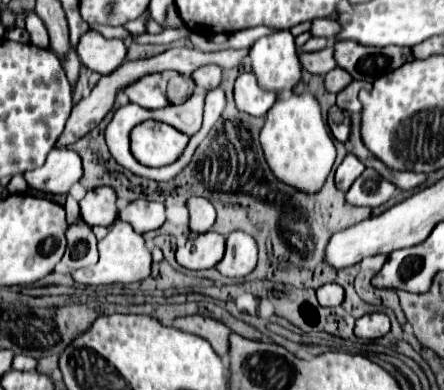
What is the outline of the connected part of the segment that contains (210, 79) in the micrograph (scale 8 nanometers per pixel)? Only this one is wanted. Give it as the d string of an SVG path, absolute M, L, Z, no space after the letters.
M204 65L200 69L196 69L192 73L192 79L198 87L202 89L212 89L212 87L218 87L220 85L220 79L222 79L222 69L216 67L216 65Z

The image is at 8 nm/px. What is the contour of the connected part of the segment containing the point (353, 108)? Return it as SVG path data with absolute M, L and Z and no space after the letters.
M352 81L348 87L344 87L340 93L338 93L338 99L336 99L336 105L340 109L346 109L350 113L360 113L362 111L362 105L358 101L358 91L362 87L366 87L368 83L362 83L362 81Z

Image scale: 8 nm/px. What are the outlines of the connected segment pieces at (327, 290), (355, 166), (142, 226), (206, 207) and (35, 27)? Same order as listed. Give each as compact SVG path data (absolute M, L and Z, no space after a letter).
M336 283L322 285L320 289L316 289L316 295L318 295L318 301L322 307L338 307L344 301L344 289Z
M346 155L340 167L336 169L336 187L340 191L348 191L350 185L360 177L362 171L364 171L364 165L354 155Z
M136 199L118 211L118 219L130 223L136 233L146 233L146 231L154 231L154 229L162 227L162 223L166 219L164 211L166 209L162 203Z
M190 197L186 201L186 207L190 211L190 231L192 233L204 233L214 225L216 209L214 205L204 197Z
M28 13L26 17L26 31L30 35L30 43L36 45L36 47L48 47L48 33L46 33L46 27L44 23L40 23L38 15L36 13Z

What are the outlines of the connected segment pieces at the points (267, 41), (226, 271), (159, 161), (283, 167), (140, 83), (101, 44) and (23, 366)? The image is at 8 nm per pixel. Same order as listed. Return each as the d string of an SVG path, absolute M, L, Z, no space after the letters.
M278 31L258 39L250 49L250 59L258 87L264 91L280 95L286 89L294 89L302 77L302 67L290 31Z
M234 231L226 239L224 259L216 265L216 269L224 277L246 277L256 267L256 257L256 241L250 235L244 235L244 231Z
M144 121L130 131L132 155L148 165L162 167L172 163L186 147L188 135L160 121Z
M312 93L292 95L288 99L278 99L266 115L266 123L260 133L260 145L272 175L300 193L318 193L332 171L336 159L336 147L320 115L320 105Z
M176 71L144 75L142 79L136 79L122 89L122 93L128 95L130 103L136 103L144 109L162 109L168 105L184 103L192 95L192 91L192 79Z
M90 29L80 37L76 53L84 67L100 75L108 75L124 61L126 45L120 39L104 39L98 31Z
M16 355L16 357L12 359L12 369L20 369L20 371L36 369L36 359L32 359L32 357L24 357L24 355Z

